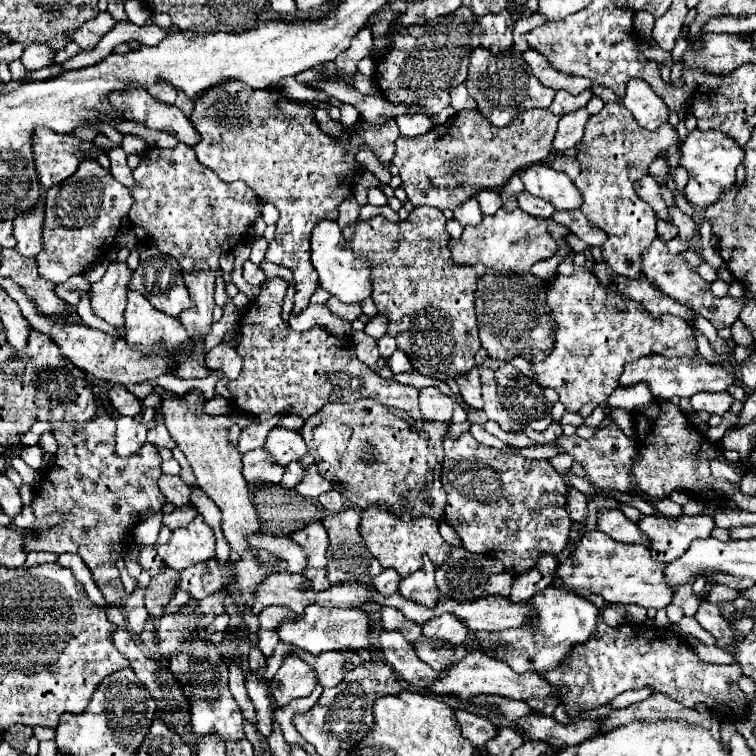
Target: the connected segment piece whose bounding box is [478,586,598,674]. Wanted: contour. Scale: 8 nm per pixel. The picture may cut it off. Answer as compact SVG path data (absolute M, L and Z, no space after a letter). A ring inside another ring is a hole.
M546 588L538 596L530 598L532 608L536 610L534 616L538 618L536 624L524 624L514 630L490 632L482 640L478 640L478 648L496 660L506 662L514 668L514 672L546 672L560 664L560 660L574 648L574 644L582 644L590 638L590 632L596 626L598 608L582 596L576 596L566 590Z

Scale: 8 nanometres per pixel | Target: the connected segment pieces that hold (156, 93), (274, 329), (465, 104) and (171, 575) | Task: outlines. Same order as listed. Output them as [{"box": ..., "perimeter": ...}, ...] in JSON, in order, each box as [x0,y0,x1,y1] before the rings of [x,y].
[{"box":[148,84,176,104],"perimeter":[[[154,84],[154,88],[148,88],[148,94],[162,104],[174,104],[176,100],[176,92],[170,88],[170,84]]]},{"box":[228,278,424,420],"perimeter":[[[282,278],[268,280],[258,296],[258,306],[248,308],[242,316],[242,342],[236,350],[242,356],[244,366],[240,376],[228,384],[238,410],[262,420],[284,410],[308,418],[326,402],[356,402],[360,398],[374,398],[384,406],[408,412],[414,420],[424,420],[418,408],[418,390],[378,376],[378,372],[370,370],[356,358],[354,348],[346,338],[338,338],[320,326],[306,332],[294,332],[288,328],[280,318],[286,288],[288,284]]]},{"box":[450,84,476,112],"perimeter":[[[458,84],[456,88],[452,88],[452,90],[450,90],[450,96],[452,96],[452,108],[454,108],[456,112],[466,110],[466,108],[472,108],[472,110],[476,108],[474,98],[468,94],[468,90],[466,90],[464,84]]]},{"box":[146,568,176,618],"perimeter":[[[168,568],[168,572],[164,574],[166,578],[154,580],[152,588],[146,590],[146,610],[152,618],[160,618],[164,606],[170,602],[172,592],[176,590],[176,572],[172,568]]]}]

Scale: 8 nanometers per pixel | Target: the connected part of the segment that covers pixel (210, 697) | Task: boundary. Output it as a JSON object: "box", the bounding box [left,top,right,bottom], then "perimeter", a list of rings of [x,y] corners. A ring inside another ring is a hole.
{"box":[168,638,242,740],"perimeter":[[[204,638],[192,640],[182,652],[176,652],[168,658],[168,668],[174,674],[174,680],[182,686],[182,692],[190,704],[190,726],[196,736],[216,736],[220,740],[242,740],[242,710],[228,688],[228,662],[224,660],[218,646],[210,644]]]}

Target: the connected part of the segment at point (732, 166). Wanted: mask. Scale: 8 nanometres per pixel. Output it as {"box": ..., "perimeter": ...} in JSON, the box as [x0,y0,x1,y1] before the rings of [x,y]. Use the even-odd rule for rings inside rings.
{"box":[680,130,744,208],"perimeter":[[[694,130],[688,134],[686,142],[682,144],[682,160],[680,166],[684,166],[692,176],[688,180],[688,186],[684,188],[684,196],[688,202],[692,202],[698,208],[708,208],[716,204],[724,190],[730,190],[736,184],[736,166],[744,160],[744,148],[740,148],[730,136],[724,136],[718,130]]]}

